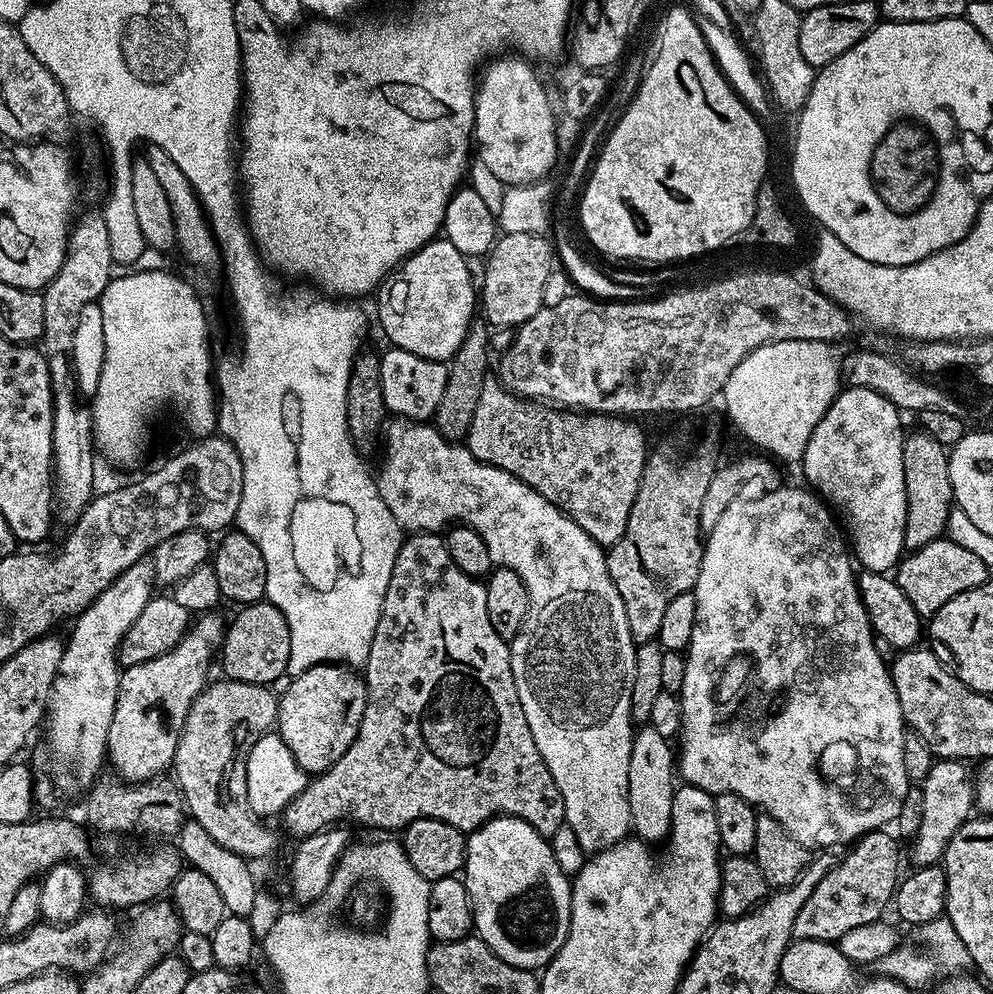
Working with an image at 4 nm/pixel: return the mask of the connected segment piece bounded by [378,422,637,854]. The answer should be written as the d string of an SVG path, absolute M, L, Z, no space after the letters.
M396 422L396 425L391 428L392 425L386 432L388 457L384 460L384 469L381 470L380 476L378 472L382 502L386 502L386 506L390 506L390 514L394 514L394 518L401 528L412 534L421 532L436 534L457 522L474 529L482 538L482 542L486 542L486 550L490 550L493 565L514 570L514 574L518 574L518 578L522 578L528 595L528 613L522 622L519 634L510 642L512 650L510 666L514 674L514 686L518 690L518 702L522 706L522 714L526 714L530 734L534 734L534 746L538 746L538 754L542 754L542 762L546 762L546 766L562 794L564 818L567 827L574 830L574 834L578 838L578 846L582 846L585 854L595 854L604 851L611 844L619 844L629 835L632 827L632 815L628 801L630 750L634 735L634 721L630 710L630 690L634 690L634 662L636 661L637 643L630 634L626 606L622 606L622 598L608 573L608 558L605 549L597 544L590 534L586 534L586 530L582 530L582 526L574 523L567 514L554 507L549 500L542 498L542 494L535 492L529 484L522 482L517 476L506 470L496 468L493 464L484 464L478 458L474 458L474 454L463 443L442 438L442 434L438 434L438 430L431 423Z

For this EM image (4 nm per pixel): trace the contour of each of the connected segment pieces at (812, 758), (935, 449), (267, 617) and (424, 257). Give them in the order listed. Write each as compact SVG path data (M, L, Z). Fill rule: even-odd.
M776 486L768 492L765 496L756 496L753 500L747 500L747 498L741 498L735 500L730 506L726 506L726 510L722 510L722 518L718 518L718 522L711 530L707 533L706 543L704 545L704 553L702 554L702 566L700 567L700 573L698 574L698 582L694 589L696 594L696 613L694 614L694 634L690 638L686 649L686 655L684 656L684 665L686 666L686 674L684 675L684 681L682 682L682 690L680 691L680 709L682 710L682 722L680 723L680 730L678 733L678 741L680 740L680 748L678 744L678 772L684 775L682 778L684 784L693 784L696 788L701 788L707 792L713 794L719 794L721 792L732 792L735 796L740 796L746 803L755 806L757 809L763 810L767 815L775 818L776 821L782 825L783 828L797 840L799 844L804 844L809 850L832 850L835 844L845 844L844 846L851 845L853 842L860 839L860 837L866 835L867 832L875 832L883 829L893 818L898 814L898 810L902 810L902 802L906 798L910 787L910 781L906 774L906 766L898 768L898 762L894 762L894 750L890 748L890 740L896 740L898 736L904 736L906 731L906 725L904 722L904 715L900 709L900 703L898 702L898 694L894 690L894 682L892 681L892 674L889 665L884 664L884 660L880 657L880 652L876 649L878 645L877 637L872 631L872 623L868 620L868 615L864 609L864 603L860 597L860 586L858 583L857 573L852 573L852 564L854 568L854 560L850 555L849 545L846 543L845 533L836 525L837 517L830 511L829 505L825 503L823 499L815 491L809 490L807 487L804 488L784 488L785 486ZM778 642L786 642L788 644L788 652L784 652L786 658L794 658L790 662L798 664L800 666L800 656L802 656L802 670L804 668L810 668L814 674L812 678L818 678L818 686L814 684L814 688L810 686L808 692L812 696L806 694L806 708L798 708L798 720L792 722L792 736L782 736L782 728L780 732L774 732L770 730L770 736L772 736L772 746L776 748L776 752L760 752L764 754L762 758L744 758L740 752L738 752L738 740L736 740L736 724L730 726L730 722L726 722L728 718L722 714L722 716L710 716L710 704L715 702L718 708L714 710L722 710L726 712L728 708L724 706L732 706L732 720L748 720L748 714L738 706L742 702L742 694L738 692L738 688L730 688L730 692L726 690L726 686L722 686L722 682L718 684L720 686L720 692L714 684L714 688L711 687L712 677L718 680L722 672L715 672L716 670L730 670L730 666L754 666L754 652L764 652L764 650L774 650L778 646ZM836 746L852 746L860 750L860 756L870 756L866 758L870 764L870 770L878 770L878 776L882 782L874 782L874 784L880 784L880 786L874 786L872 788L860 788L858 794L854 796L844 796L840 792L826 792L826 784L830 782L830 786L836 782L840 784L840 756L844 756L840 750L844 748L836 748ZM876 762L882 762L880 768L872 766Z
M923 430L905 435L902 446L902 474L906 478L905 549L915 550L941 539L948 531L948 519L954 507L950 486L949 449Z
M267 602L258 604L245 604L239 609L240 612L232 620L232 625L227 625L222 636L222 656L224 652L224 672L223 675L230 680L246 682L247 684L262 684L265 686L275 685L275 680L280 675L288 672L290 662L290 626L278 610L278 606Z
M437 238L419 248L395 272L384 277L374 299L380 328L391 347L410 350L410 354L418 354L427 360L451 361L474 323L472 315L478 312L478 288L472 285L472 272L468 264L469 261L455 248L454 243L447 238Z

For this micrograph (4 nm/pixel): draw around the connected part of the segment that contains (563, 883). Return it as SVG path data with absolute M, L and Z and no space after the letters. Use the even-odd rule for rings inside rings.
M495 816L494 819L485 822L483 826L477 828L467 837L464 845L462 879L472 903L472 923L475 935L484 940L486 946L490 946L490 950L494 954L498 954L498 958L502 958L502 962L515 968L540 970L556 957L556 952L562 946L562 942L566 942L566 934L570 930L570 922L572 921L572 880L569 873L564 872L562 866L558 866L558 861L554 859L551 843L542 834L538 834L538 830L534 830L534 826L530 826L525 820L519 820L513 816Z

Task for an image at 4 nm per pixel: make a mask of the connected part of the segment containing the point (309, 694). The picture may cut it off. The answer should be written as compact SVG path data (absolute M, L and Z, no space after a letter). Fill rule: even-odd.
M315 664L313 668L293 675L291 679L288 689L284 693L281 691L278 696L276 709L278 733L282 741L290 748L290 753L298 766L307 774L319 774L330 766L334 766L334 762L338 762L338 758L342 758L342 754L350 750L358 734L362 714L366 710L368 686L359 671L343 664Z

